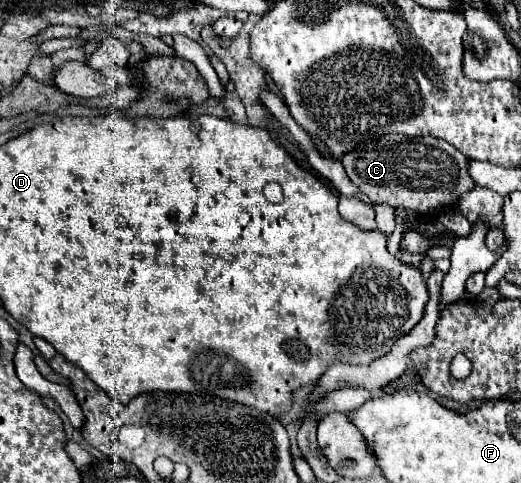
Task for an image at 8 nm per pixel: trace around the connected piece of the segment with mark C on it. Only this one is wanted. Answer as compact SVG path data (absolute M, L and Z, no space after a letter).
M382 135L342 157L350 181L374 203L412 209L420 215L454 207L456 199L474 187L466 173L466 161L468 159L444 139L406 135Z

